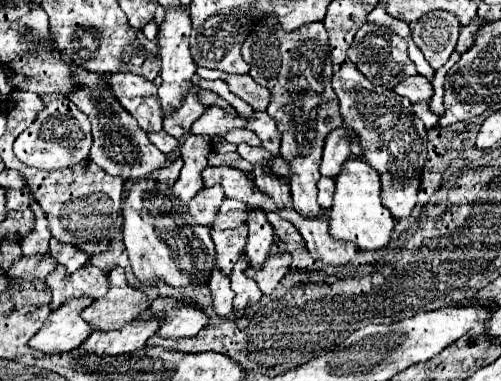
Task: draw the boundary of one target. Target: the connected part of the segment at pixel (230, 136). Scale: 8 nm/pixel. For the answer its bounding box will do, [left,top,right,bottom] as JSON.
[224,129,262,147]

